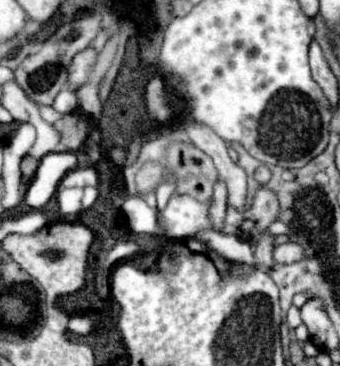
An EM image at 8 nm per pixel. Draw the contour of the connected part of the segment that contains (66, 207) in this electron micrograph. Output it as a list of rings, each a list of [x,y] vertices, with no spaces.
[[[65,187],[59,189],[55,193],[57,197],[57,205],[59,205],[59,213],[61,215],[75,215],[81,211],[81,197],[83,197],[83,189],[79,187]]]

